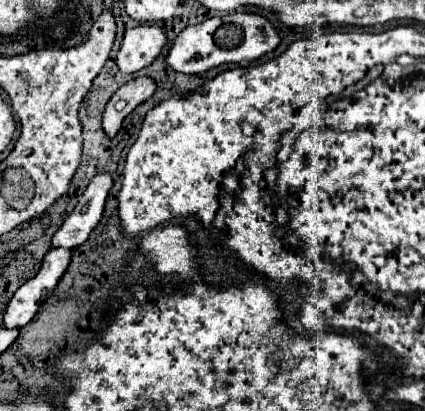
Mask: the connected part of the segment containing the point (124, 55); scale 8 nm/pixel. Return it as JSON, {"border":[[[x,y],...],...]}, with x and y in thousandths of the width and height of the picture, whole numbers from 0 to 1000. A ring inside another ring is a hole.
{"border":[[[332,58],[294,78],[285,122],[275,131],[275,161],[285,175],[308,180],[351,161],[388,112],[393,88],[374,63]]]}

